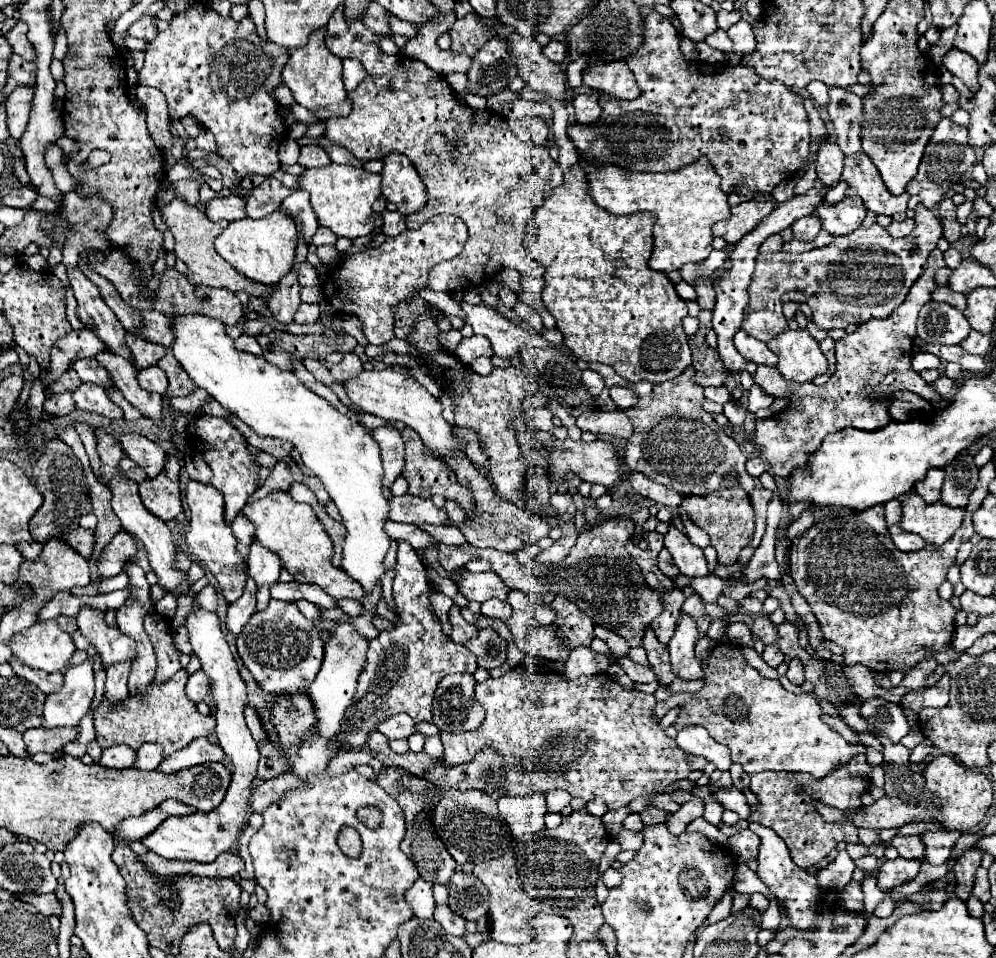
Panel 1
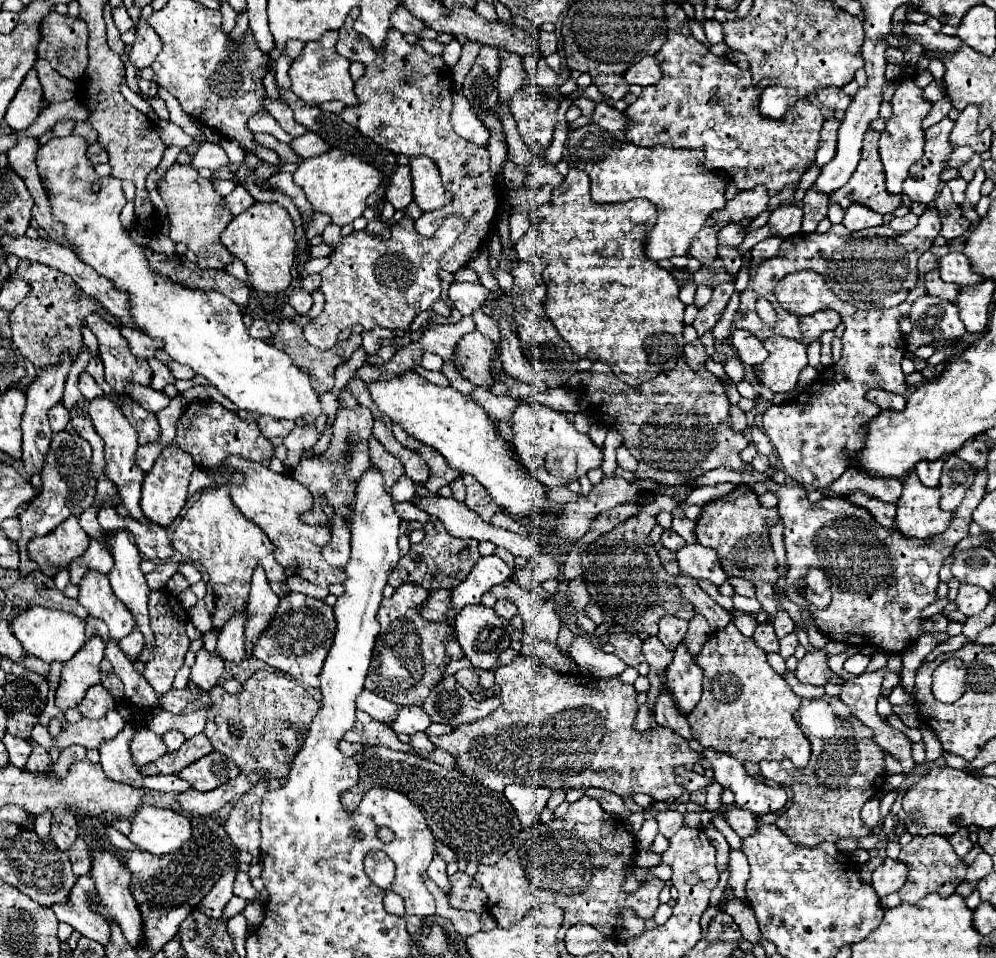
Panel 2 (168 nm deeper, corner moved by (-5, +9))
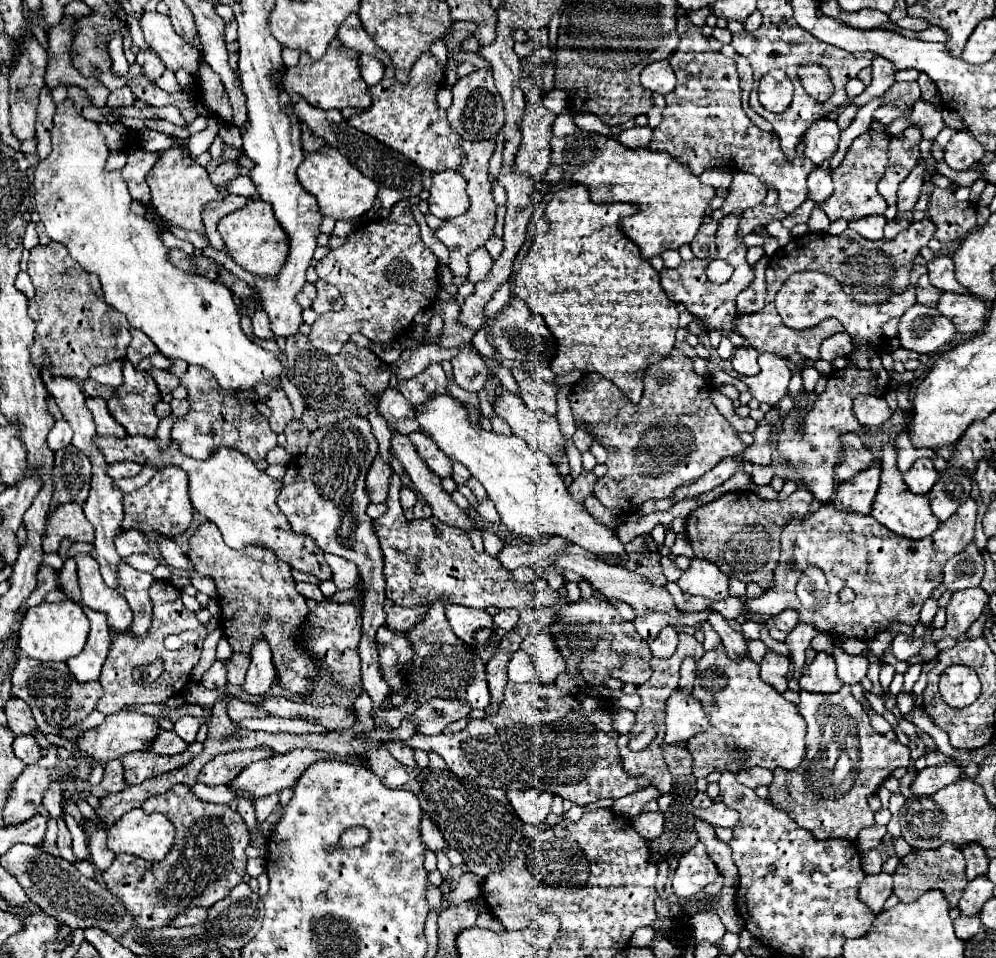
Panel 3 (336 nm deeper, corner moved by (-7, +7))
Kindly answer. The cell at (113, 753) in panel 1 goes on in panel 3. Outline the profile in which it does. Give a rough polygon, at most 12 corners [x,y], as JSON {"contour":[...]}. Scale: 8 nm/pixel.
{"contour":[[162,731],[152,741],[150,751],[176,755],[186,743],[174,731]]}

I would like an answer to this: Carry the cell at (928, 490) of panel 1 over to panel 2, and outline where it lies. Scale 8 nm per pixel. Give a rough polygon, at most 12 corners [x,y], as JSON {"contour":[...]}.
{"contour":[[920,461],[914,471],[922,485],[938,487],[944,461]]}

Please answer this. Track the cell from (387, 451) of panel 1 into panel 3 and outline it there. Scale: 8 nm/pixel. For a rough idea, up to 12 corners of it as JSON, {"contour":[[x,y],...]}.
{"contour":[[376,457],[366,489],[372,503],[388,499],[392,467]]}

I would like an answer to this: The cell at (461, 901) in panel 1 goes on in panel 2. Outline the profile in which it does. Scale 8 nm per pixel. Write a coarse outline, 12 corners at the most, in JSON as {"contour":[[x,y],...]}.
{"contour":[[464,871],[450,877],[448,903],[482,915],[486,893]]}

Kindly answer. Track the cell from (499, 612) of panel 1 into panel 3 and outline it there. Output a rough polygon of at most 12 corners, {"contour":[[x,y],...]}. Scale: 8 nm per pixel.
{"contour":[[502,609],[494,615],[500,629],[512,631],[520,619],[518,609]]}

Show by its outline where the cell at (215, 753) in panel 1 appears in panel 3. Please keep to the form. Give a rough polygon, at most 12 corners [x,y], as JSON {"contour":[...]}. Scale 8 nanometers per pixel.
{"contour":[[194,741],[184,753],[126,753],[126,783],[168,773],[190,763],[202,751]]}

